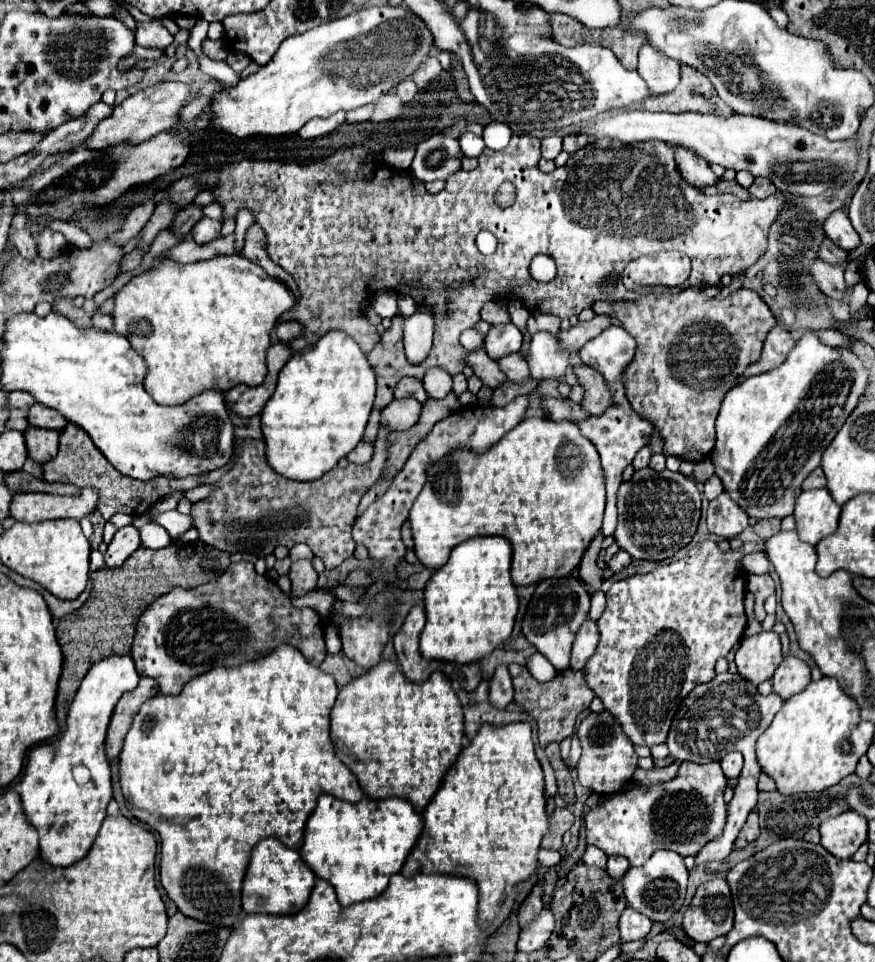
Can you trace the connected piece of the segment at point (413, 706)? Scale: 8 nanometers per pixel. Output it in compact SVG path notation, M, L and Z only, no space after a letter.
M380 660L364 676L354 678L350 684L346 684L338 694L330 720L332 720L330 736L334 742L336 756L358 778L364 794L372 800L384 800L392 796L404 798L420 814L440 788L446 770L456 762L462 750L462 736L464 736L462 706L446 676L434 672L426 682L414 684L402 676L398 664L392 660Z

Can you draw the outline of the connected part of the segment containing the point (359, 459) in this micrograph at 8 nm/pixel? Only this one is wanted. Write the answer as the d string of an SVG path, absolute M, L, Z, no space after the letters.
M360 442L346 458L348 458L348 462L354 462L354 464L368 464L372 458L372 444Z

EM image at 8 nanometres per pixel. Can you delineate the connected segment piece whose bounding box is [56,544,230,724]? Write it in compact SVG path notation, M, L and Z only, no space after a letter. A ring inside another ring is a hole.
M172 544L152 552L136 552L136 556L126 560L126 564L122 568L116 568L114 572L98 570L90 574L92 580L90 600L86 600L86 604L80 610L58 620L58 628L56 628L56 636L64 652L64 668L62 668L58 698L56 698L58 722L64 724L70 702L82 678L86 676L86 672L94 662L100 662L112 654L130 652L138 618L152 604L154 598L168 594L176 586L196 588L208 584L210 580L218 578L228 566L230 566L230 556L206 544L196 544L196 546ZM138 554L148 554L148 556L138 556Z

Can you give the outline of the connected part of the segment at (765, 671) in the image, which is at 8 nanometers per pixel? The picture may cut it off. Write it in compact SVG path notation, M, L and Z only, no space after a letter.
M760 632L740 642L736 652L738 674L750 684L758 686L770 680L782 662L782 648L776 632Z

